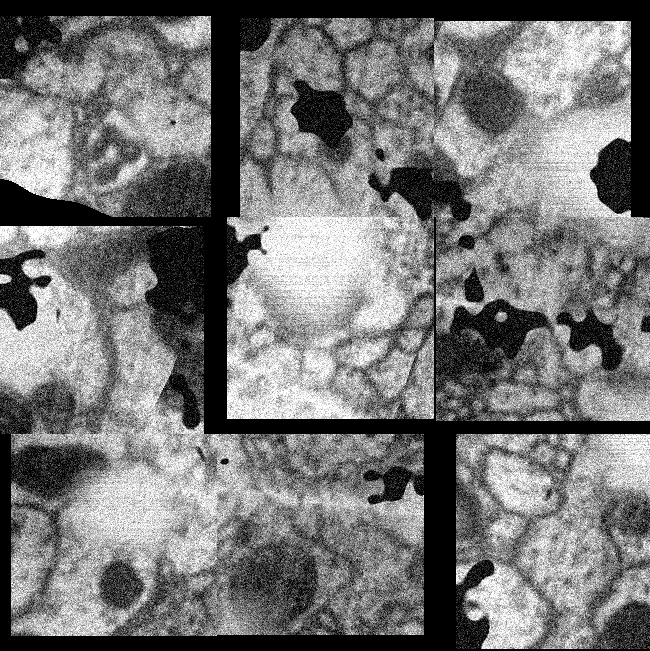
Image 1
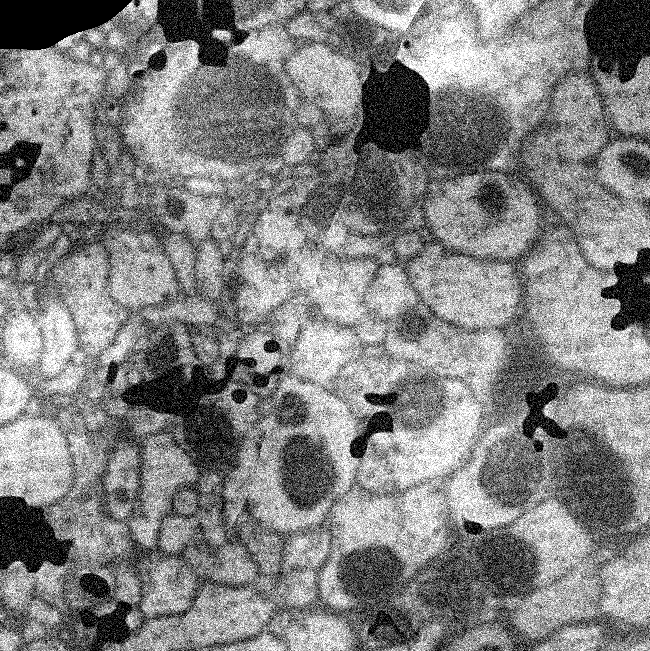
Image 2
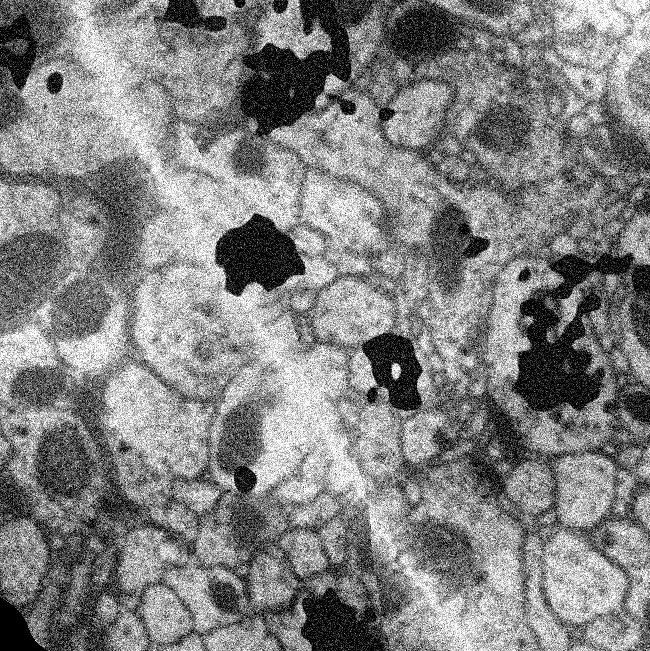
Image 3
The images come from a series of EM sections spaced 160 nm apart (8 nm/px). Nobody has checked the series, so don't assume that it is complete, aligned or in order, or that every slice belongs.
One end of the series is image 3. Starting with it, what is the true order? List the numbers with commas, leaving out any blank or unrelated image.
3, 1, 2

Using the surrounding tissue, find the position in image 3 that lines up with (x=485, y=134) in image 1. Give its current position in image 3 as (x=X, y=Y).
(x=11, y=370)

